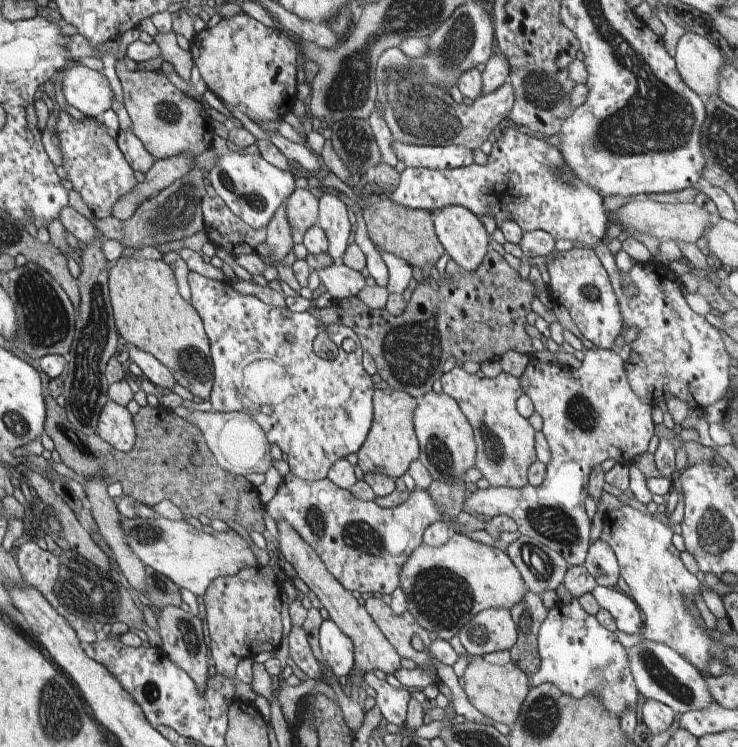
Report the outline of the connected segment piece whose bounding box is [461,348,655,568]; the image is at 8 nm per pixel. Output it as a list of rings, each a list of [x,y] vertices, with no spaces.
[[[592,348],[585,353],[582,366],[571,368],[550,363],[541,355],[531,356],[522,376],[522,392],[534,404],[534,409],[544,420],[544,434],[552,454],[544,483],[540,487],[531,485],[523,488],[490,487],[468,492],[461,510],[468,515],[482,514],[491,518],[504,515],[512,518],[522,536],[532,537],[546,548],[560,554],[568,567],[584,565],[590,546],[591,520],[586,514],[584,502],[588,498],[588,476],[594,462],[606,458],[622,464],[634,464],[639,455],[648,452],[650,439],[654,436],[655,423],[652,420],[653,405],[644,402],[630,386],[625,362],[618,351]]]

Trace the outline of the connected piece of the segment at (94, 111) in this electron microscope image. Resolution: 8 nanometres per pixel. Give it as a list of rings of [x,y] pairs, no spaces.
[[[74,62],[64,70],[61,84],[67,104],[88,118],[99,118],[113,106],[114,94],[102,71],[90,70]]]

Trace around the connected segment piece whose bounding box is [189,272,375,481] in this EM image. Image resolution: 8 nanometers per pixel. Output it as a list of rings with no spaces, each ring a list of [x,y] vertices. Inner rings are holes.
[[[192,272],[189,278],[189,288],[191,290],[190,302],[193,303],[194,309],[198,312],[200,319],[202,320],[204,330],[208,336],[210,342],[210,357],[212,358],[212,366],[214,366],[214,379],[212,391],[210,392],[209,402],[206,407],[214,412],[233,412],[238,411],[244,413],[247,416],[253,418],[253,420],[265,431],[266,440],[270,444],[277,444],[282,450],[282,453],[288,456],[288,466],[290,466],[290,473],[297,475],[298,478],[302,478],[308,481],[318,481],[321,479],[327,479],[329,471],[338,462],[347,457],[351,453],[358,453],[358,450],[364,444],[364,440],[369,435],[370,424],[372,423],[372,394],[374,393],[374,386],[372,386],[372,378],[368,376],[368,372],[364,370],[362,364],[363,348],[359,341],[358,336],[354,333],[350,327],[342,326],[342,340],[344,338],[352,338],[356,340],[354,350],[352,354],[344,352],[342,346],[339,345],[338,349],[340,356],[342,356],[342,362],[324,362],[320,356],[316,356],[312,352],[312,342],[318,336],[318,332],[322,331],[323,323],[320,320],[316,320],[315,316],[312,316],[312,311],[307,312],[291,312],[287,307],[275,308],[262,302],[256,298],[256,296],[242,294],[236,291],[231,282],[227,280],[216,280],[216,278],[207,278]]]

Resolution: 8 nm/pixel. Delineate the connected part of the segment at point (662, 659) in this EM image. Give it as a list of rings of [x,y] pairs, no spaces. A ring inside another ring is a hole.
[[[647,639],[626,649],[630,674],[634,678],[636,688],[642,698],[658,700],[681,714],[688,710],[700,710],[710,706],[714,698],[708,692],[706,680],[690,662],[687,662],[674,648],[664,642],[653,642]]]

